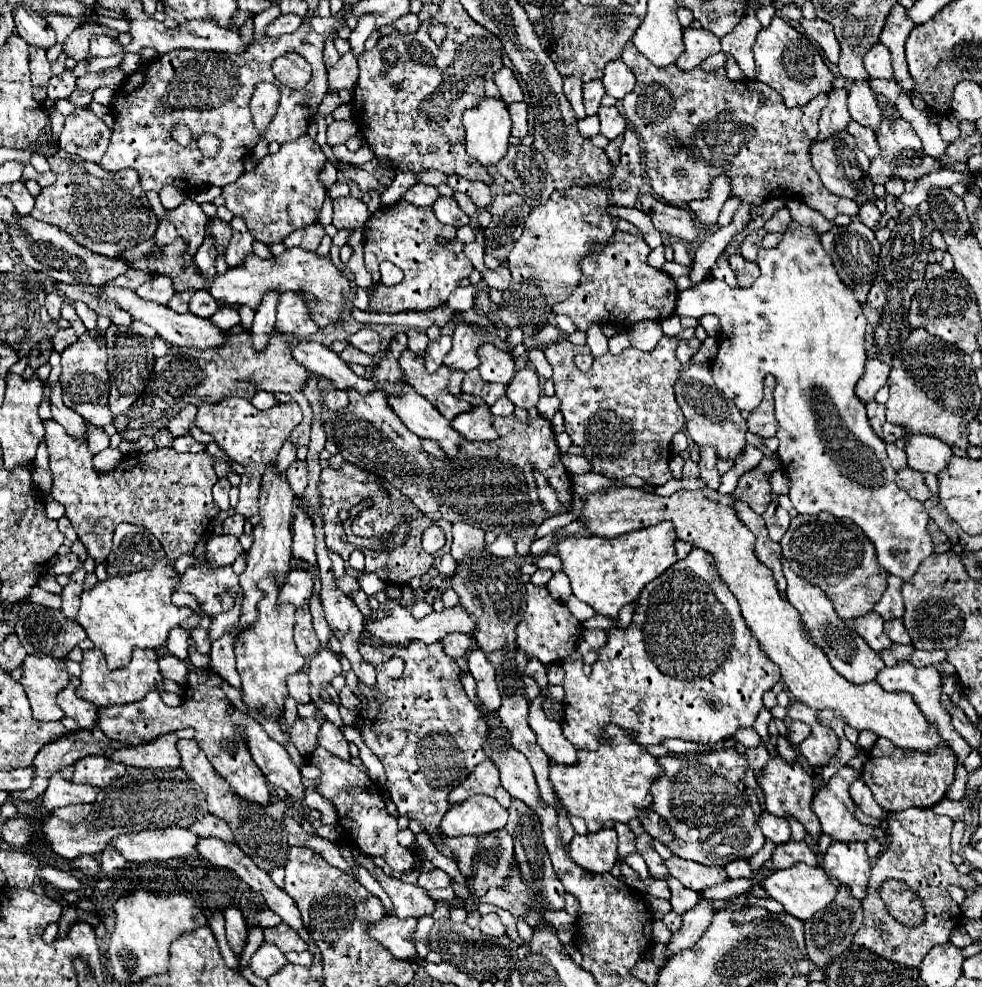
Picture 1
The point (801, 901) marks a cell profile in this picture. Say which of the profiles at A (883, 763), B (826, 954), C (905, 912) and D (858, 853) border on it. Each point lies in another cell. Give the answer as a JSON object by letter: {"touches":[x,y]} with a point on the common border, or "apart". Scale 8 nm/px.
{"A":"apart","B":{"touches":[826,906]},"C":"apart","D":{"touches":[829,875]}}

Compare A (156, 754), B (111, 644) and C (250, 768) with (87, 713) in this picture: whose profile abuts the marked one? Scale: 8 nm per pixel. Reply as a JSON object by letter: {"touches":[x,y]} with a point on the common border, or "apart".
{"A":"apart","B":"apart","C":{"touches":[98,717]}}

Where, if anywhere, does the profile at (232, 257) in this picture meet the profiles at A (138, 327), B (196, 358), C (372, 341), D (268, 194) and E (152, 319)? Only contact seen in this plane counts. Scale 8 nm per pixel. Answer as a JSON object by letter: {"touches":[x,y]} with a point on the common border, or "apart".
{"A":"apart","B":"apart","C":"apart","D":{"touches":[245,224]},"E":"apart"}

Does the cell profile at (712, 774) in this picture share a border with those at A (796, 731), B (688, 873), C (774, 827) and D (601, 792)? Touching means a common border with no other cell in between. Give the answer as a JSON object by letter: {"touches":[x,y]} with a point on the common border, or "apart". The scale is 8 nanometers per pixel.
{"A":"apart","B":{"touches":[698,862]},"C":{"touches":[759,825]},"D":{"touches":[654,781]}}

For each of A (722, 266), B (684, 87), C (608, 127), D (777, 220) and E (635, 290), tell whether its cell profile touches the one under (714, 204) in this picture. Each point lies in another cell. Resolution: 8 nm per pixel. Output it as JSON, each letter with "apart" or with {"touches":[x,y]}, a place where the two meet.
{"A":"apart","B":{"touches":[728,181]},"C":"apart","D":"apart","E":"apart"}

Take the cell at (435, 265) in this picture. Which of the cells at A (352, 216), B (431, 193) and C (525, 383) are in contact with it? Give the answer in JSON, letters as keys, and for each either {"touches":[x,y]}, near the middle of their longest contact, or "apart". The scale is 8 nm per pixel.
{"A":{"touches":[366,220]},"B":{"touches":[415,204]},"C":"apart"}

